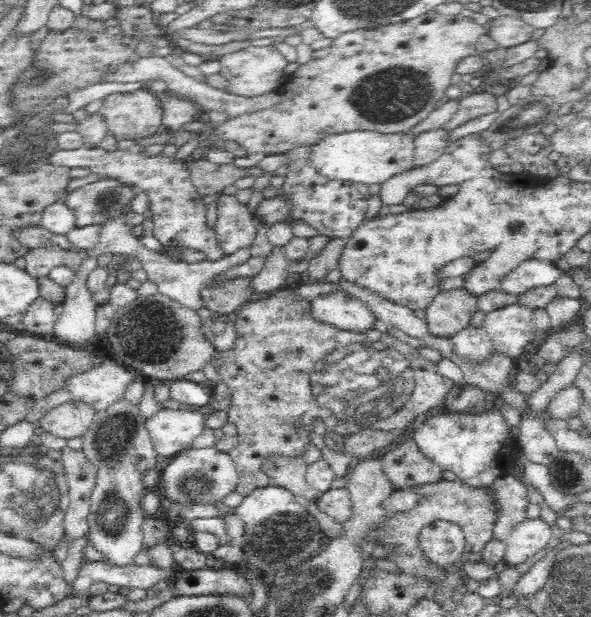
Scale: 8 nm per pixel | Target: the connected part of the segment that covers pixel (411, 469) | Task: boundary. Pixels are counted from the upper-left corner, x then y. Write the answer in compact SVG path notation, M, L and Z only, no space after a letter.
M411 438L395 443L387 454L380 453L379 460L385 475L399 490L440 482L443 478L443 470L425 458Z

